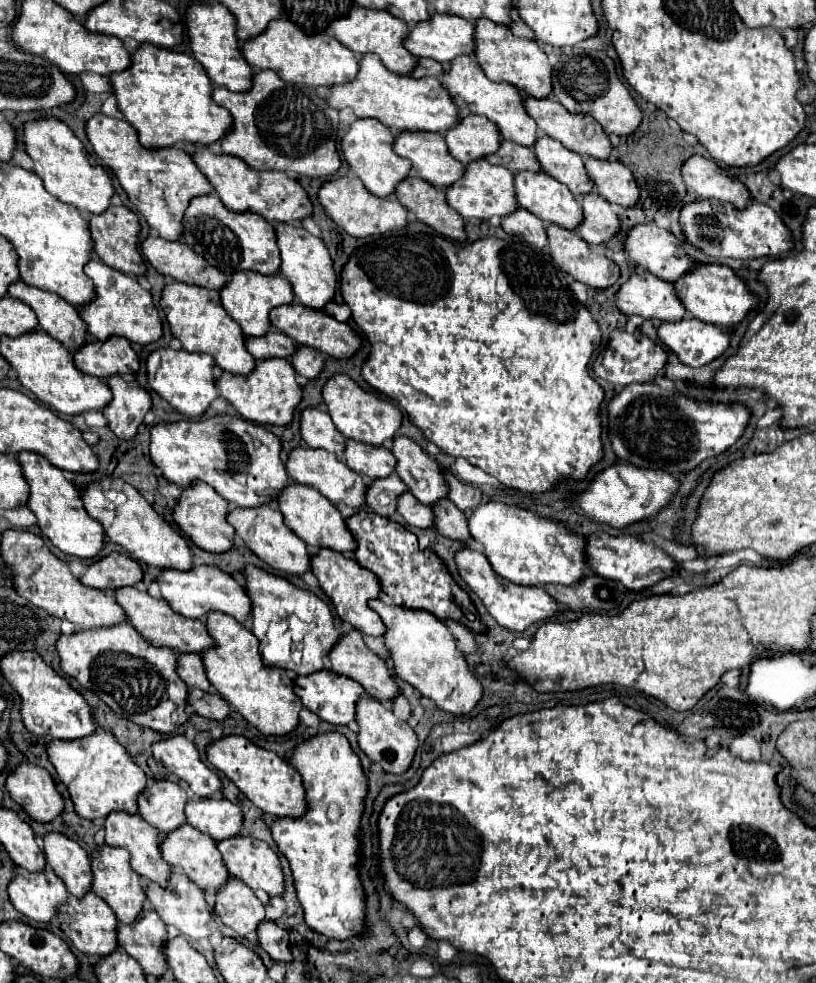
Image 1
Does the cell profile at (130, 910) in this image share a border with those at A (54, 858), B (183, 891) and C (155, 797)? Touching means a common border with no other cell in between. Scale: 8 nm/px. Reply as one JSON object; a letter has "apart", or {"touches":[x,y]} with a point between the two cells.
{"A":{"touches":[91,872]},"B":{"touches":[143,892]},"C":"apart"}

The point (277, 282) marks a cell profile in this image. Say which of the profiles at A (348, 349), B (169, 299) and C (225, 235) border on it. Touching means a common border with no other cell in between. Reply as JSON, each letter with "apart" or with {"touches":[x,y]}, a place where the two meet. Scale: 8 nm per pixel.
{"A":{"touches":[273,308]},"B":{"touches":[229,314]},"C":{"touches":[252,270]}}

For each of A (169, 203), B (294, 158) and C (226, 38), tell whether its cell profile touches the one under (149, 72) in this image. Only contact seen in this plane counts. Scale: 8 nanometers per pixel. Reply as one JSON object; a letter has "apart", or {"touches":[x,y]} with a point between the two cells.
{"A":{"touches":[138,139]},"B":{"touches":[224,108]},"C":{"touches":[203,69]}}

